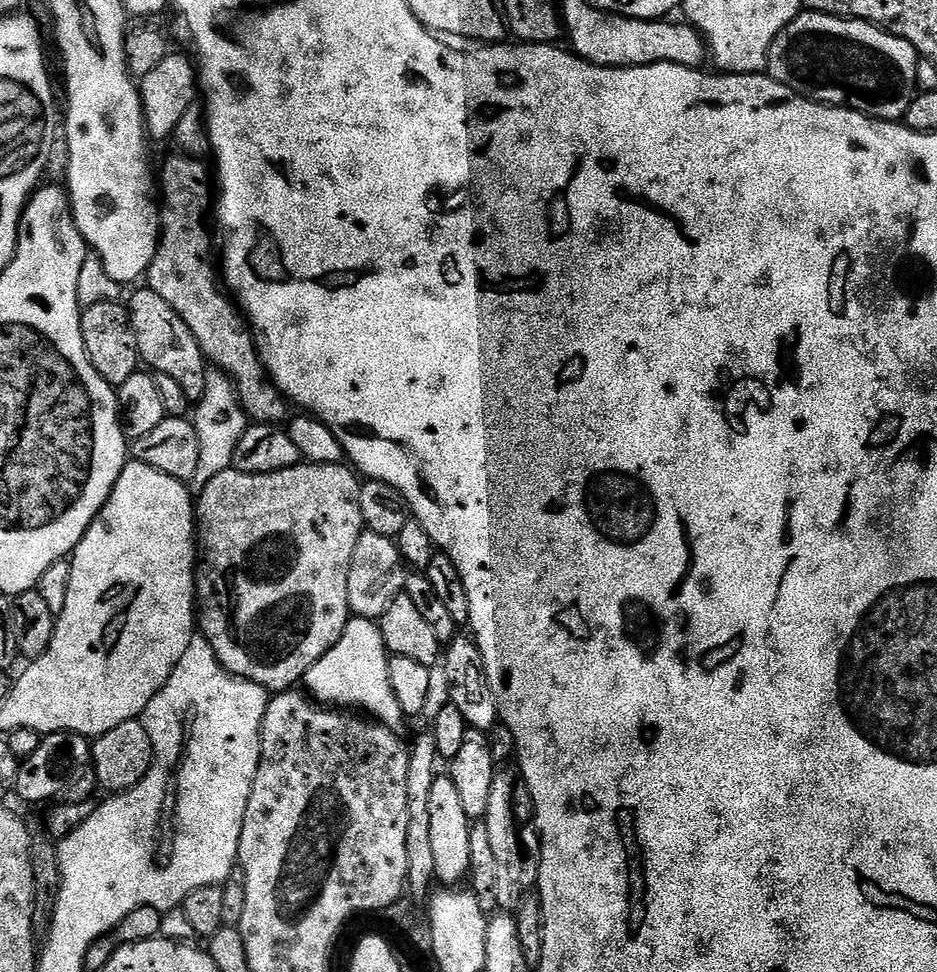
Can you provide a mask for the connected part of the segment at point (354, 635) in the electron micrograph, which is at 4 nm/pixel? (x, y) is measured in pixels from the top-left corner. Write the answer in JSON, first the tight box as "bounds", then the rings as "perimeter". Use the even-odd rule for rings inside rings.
{"bounds":[302,619,405,729],"perimeter":[[[349,619],[340,641],[310,666],[302,681],[303,687],[311,699],[325,706],[359,710],[390,729],[399,729],[400,720],[403,721],[405,715],[402,706],[398,706],[398,698],[394,698],[394,686],[390,686],[389,655],[377,621]]]}

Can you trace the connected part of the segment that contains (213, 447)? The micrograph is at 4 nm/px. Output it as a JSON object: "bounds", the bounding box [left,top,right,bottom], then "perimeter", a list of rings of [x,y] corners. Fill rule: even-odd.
{"bounds":[191,370,250,489],"perimeter":[[[212,370],[205,375],[204,393],[195,408],[194,423],[198,434],[198,471],[194,474],[191,483],[197,489],[201,489],[214,478],[218,478],[218,474],[233,467],[238,442],[244,431],[248,429],[250,421],[244,413],[236,385],[223,370]]]}

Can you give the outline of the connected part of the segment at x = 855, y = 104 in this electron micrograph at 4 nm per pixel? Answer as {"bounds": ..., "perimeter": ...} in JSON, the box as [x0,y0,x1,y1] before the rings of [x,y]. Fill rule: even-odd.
{"bounds":[766,11,918,121],"perimeter":[[[801,11],[795,20],[791,20],[784,27],[784,32],[778,34],[778,38],[772,44],[766,72],[773,80],[787,84],[789,88],[808,97],[809,100],[816,100],[819,104],[851,108],[852,111],[862,112],[874,120],[903,121],[918,95],[918,53],[911,42],[900,36],[893,36],[892,33],[885,32],[866,20],[828,16],[824,12]]]}

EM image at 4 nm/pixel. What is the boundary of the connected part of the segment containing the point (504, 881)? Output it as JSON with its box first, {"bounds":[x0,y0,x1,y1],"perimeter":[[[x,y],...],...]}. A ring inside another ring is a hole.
{"bounds":[482,766,540,914],"perimeter":[[[504,766],[499,769],[490,790],[490,806],[488,815],[482,823],[486,826],[486,834],[490,834],[490,847],[494,850],[494,886],[492,887],[491,899],[496,899],[496,904],[501,913],[512,914],[520,907],[520,903],[530,895],[537,887],[540,879],[540,862],[535,855],[532,856],[524,849],[524,831],[533,823],[534,813],[532,810],[532,795],[526,786],[523,774],[519,767]]]}

